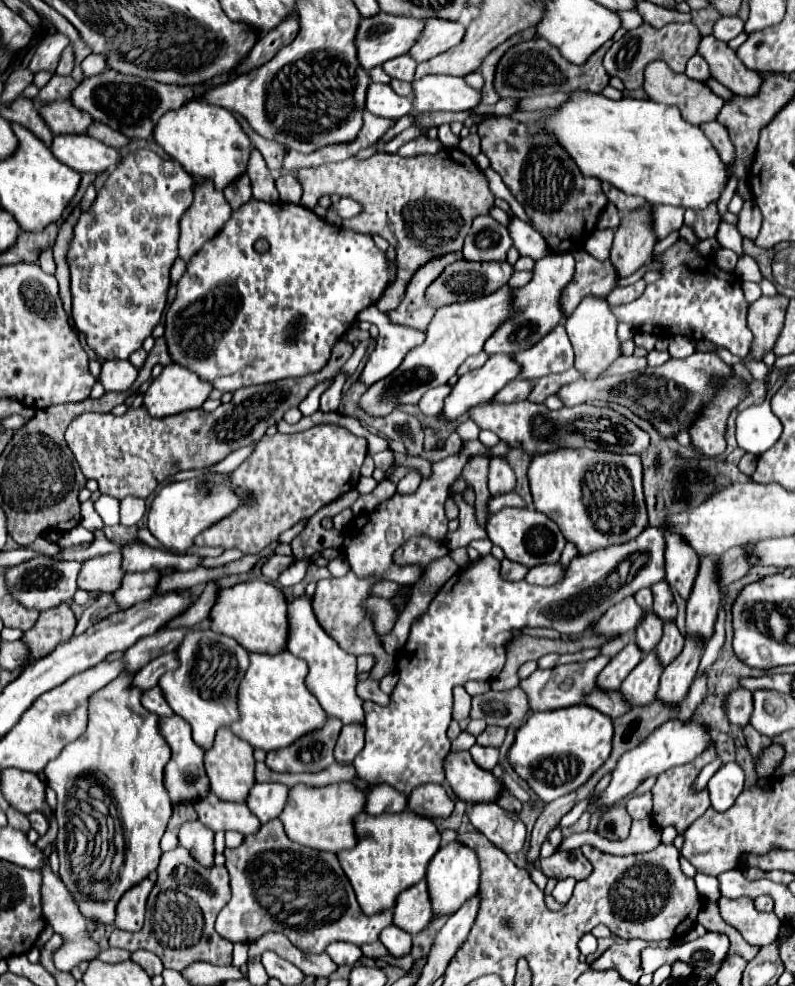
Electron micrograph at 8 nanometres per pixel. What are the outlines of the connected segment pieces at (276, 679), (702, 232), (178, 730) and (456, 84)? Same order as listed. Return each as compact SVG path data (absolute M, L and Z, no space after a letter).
M288 650L276 656L250 654L250 668L238 692L240 720L232 724L232 732L252 748L270 752L286 748L302 736L320 730L328 722L328 714L320 706L318 698L306 688L306 676L308 664L292 656Z
M710 204L706 210L702 212L696 212L696 210L686 210L686 216L684 216L684 222L690 224L694 228L694 232L704 240L704 238L712 238L716 234L716 228L718 228L718 222L720 222L720 216L718 216L718 210L716 210L716 204Z
M180 716L162 718L160 730L162 730L162 736L166 738L166 742L172 748L172 758L164 768L164 786L170 794L174 808L182 806L182 804L194 804L194 802L206 798L208 792L210 792L210 780L208 780L206 768L204 768L204 750L192 740L190 724L186 724L186 720L182 720Z
M426 74L412 82L412 106L418 112L462 112L472 110L480 102L480 92L470 88L462 78L444 74Z

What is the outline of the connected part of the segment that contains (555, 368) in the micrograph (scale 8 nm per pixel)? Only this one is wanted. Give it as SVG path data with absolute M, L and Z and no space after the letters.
M562 324L560 328L554 328L554 332L550 332L546 338L542 338L526 352L518 352L514 358L520 364L518 378L530 382L548 374L566 372L568 368L574 366L572 344Z

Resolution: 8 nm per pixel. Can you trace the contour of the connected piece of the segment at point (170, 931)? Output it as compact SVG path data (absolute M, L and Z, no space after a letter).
M182 846L172 852L164 852L158 864L158 880L148 896L146 920L140 932L124 932L114 928L110 934L110 946L126 948L130 952L144 948L160 956L164 968L184 970L196 960L204 960L218 966L232 964L232 942L218 936L214 922L218 912L230 902L230 876L226 868L202 868Z

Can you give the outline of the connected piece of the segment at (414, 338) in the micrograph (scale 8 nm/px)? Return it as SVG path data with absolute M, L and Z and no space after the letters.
M370 306L364 312L360 312L358 319L369 321L380 328L376 348L372 350L372 354L362 370L362 376L360 376L360 382L364 382L368 386L390 376L400 366L406 352L410 348L422 344L422 340L426 338L426 334L420 330L402 328L398 324L388 324L386 316L376 306Z

